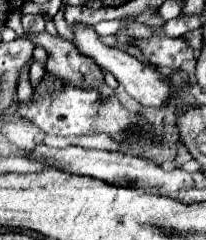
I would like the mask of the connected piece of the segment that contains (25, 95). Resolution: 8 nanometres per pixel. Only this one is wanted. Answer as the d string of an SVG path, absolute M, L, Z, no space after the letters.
M25 68L25 70L21 72L17 98L19 98L19 102L31 102L31 98L33 98L33 88L31 88L31 84L29 84L29 68Z

